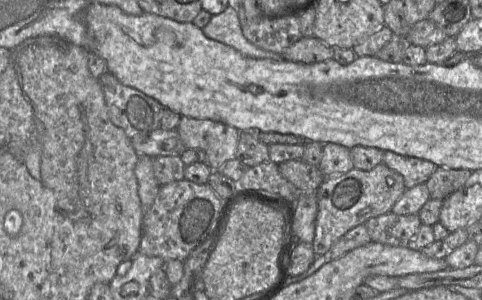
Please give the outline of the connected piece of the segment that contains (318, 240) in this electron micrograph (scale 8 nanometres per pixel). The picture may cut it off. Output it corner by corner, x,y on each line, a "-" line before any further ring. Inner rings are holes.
383,162
369,171
353,168
344,174
326,177
316,190
318,211
315,235
312,242
315,254
317,256
326,255
334,243
349,230
358,225
365,224
373,217
391,212
392,207
404,194
406,189
403,176
389,168

